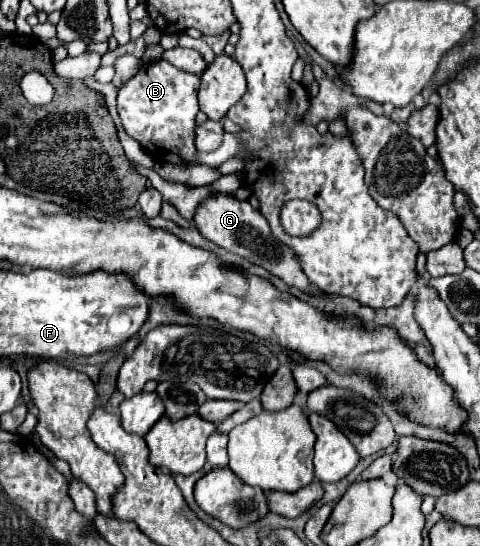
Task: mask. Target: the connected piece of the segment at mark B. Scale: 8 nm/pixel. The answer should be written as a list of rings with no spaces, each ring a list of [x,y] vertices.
[[[153,62],[127,80],[117,96],[117,112],[125,132],[135,138],[141,146],[151,150],[157,158],[165,156],[165,162],[179,166],[197,166],[195,158],[195,116],[199,112],[197,104],[199,76],[183,72],[169,62]]]

